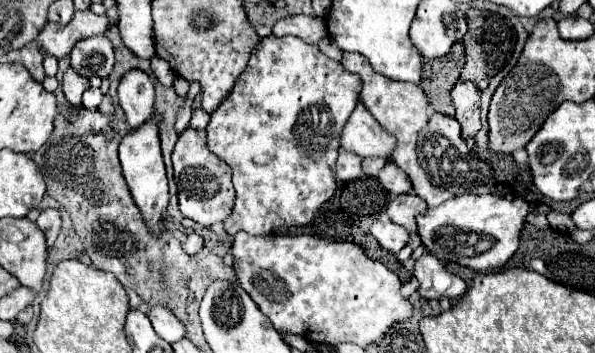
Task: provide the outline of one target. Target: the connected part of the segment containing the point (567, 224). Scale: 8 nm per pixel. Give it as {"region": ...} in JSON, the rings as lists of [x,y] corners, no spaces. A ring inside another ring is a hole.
{"region":[[[548,211],[546,217],[548,217],[550,227],[560,229],[560,231],[566,231],[566,233],[572,233],[574,231],[574,223],[570,221],[570,215],[560,215],[556,211]]]}

